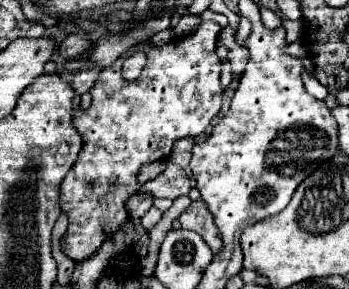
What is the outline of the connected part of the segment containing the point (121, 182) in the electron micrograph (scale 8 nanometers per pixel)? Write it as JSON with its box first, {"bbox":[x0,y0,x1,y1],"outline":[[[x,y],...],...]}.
{"bbox":[60,22,220,260],"outline":[[[202,22],[194,32],[186,36],[172,38],[166,46],[154,48],[148,44],[140,44],[140,50],[146,54],[146,66],[142,68],[140,78],[128,82],[122,78],[122,64],[128,56],[118,58],[110,68],[100,72],[100,78],[92,86],[92,104],[82,114],[74,112],[74,128],[82,134],[84,146],[78,154],[74,168],[66,174],[60,188],[60,208],[68,214],[70,224],[64,236],[62,252],[72,260],[84,260],[96,252],[96,248],[106,242],[118,228],[128,220],[128,212],[124,202],[138,192],[140,184],[136,182],[136,174],[144,164],[166,160],[172,152],[172,144],[180,138],[196,138],[206,132],[210,122],[220,110],[220,58],[216,56],[216,40],[220,34],[220,26],[216,22]]]}

